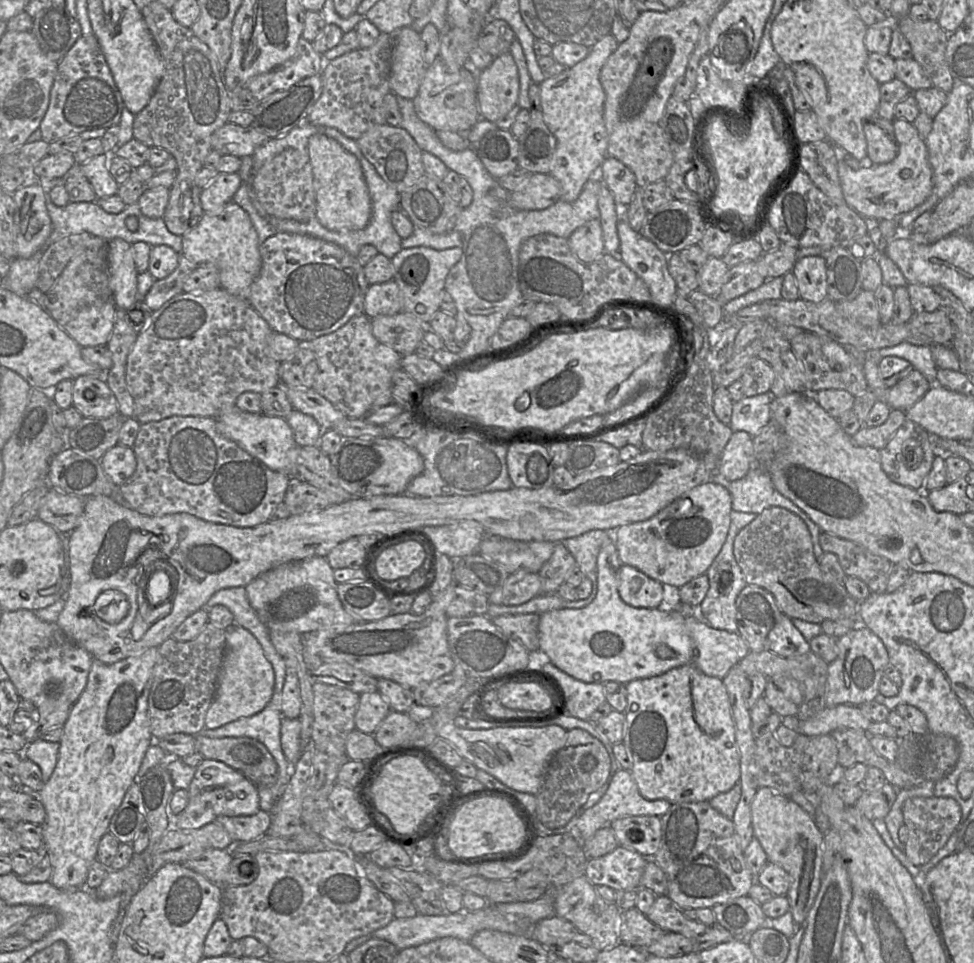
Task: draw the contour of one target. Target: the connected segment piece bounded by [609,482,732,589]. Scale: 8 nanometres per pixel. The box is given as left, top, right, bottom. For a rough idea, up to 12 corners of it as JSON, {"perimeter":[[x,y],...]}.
{"perimeter":[[707,482],[613,535],[619,558],[677,589],[726,541],[732,496]]}

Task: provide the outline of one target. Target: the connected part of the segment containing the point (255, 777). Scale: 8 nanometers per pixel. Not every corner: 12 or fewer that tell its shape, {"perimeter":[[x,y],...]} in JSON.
{"perimeter":[[196,736],[196,753],[242,773],[258,789],[278,765],[249,737]]}

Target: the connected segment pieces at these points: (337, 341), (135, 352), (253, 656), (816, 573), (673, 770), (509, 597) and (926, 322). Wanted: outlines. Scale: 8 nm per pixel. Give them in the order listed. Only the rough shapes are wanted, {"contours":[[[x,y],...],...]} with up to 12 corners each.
{"contours":[[[354,316],[310,342],[312,388],[363,418],[403,356]],[[183,292],[125,365],[140,424],[279,385],[247,299]],[[226,628],[205,729],[262,711],[275,674],[257,638]],[[774,506],[736,535],[747,583],[787,617],[858,619],[807,525]],[[721,679],[632,680],[622,742],[643,797],[709,802],[739,782]],[[520,570],[488,595],[515,606],[541,594],[538,573]],[[942,308],[909,322],[934,344],[951,344],[954,327]]]}

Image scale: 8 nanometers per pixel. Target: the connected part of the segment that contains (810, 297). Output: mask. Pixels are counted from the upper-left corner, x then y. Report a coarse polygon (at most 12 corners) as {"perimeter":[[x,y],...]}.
{"perimeter":[[823,256],[797,259],[791,273],[801,299],[827,298]]}

